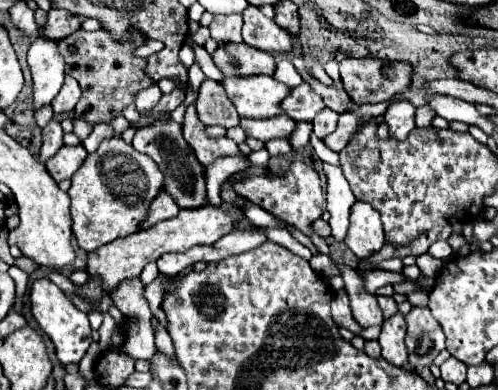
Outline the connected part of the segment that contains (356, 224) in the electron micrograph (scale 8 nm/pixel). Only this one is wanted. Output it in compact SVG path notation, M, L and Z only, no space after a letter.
M363 202L351 206L351 224L343 240L357 258L367 258L383 246L383 226L379 212Z

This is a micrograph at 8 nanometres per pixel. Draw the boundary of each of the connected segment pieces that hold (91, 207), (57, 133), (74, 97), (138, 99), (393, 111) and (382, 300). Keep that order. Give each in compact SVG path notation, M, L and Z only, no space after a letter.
M115 136L103 140L101 146L89 154L81 170L71 178L69 198L71 198L71 218L73 234L77 244L93 252L99 246L113 242L115 238L133 234L147 214L151 200L159 194L163 186L163 172L155 166L155 160L137 152L123 138Z
M51 120L45 128L43 128L43 146L39 152L39 162L47 162L49 158L53 158L53 154L59 152L59 148L63 146L63 128L59 122Z
M65 76L63 88L55 96L55 102L51 102L53 112L57 112L57 114L73 112L75 104L79 102L79 98L81 98L81 86L79 86L79 82L75 82L75 78L71 78L71 76Z
M149 86L149 88L141 90L135 96L135 108L137 108L137 112L151 112L159 104L161 96L163 94L161 94L161 90L157 86Z
M407 98L395 100L385 112L385 122L389 124L389 134L393 138L405 140L415 128L415 106L407 102Z
M377 296L377 302L379 302L385 318L391 318L397 312L397 302L391 296Z

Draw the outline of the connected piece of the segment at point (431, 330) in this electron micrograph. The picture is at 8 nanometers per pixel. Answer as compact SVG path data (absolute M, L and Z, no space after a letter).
M413 308L407 316L407 338L409 364L419 370L431 366L435 356L445 348L445 334L439 322L435 322L429 308Z

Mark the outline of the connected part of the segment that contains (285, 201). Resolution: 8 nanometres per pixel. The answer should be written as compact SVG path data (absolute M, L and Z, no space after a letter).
M293 162L291 168L283 176L273 176L273 174L261 174L261 176L251 176L245 180L235 180L233 190L249 198L253 204L261 206L263 210L275 214L277 218L285 220L287 224L293 224L299 228L303 234L311 236L311 222L321 218L323 214L323 204L325 204L325 192L321 188L319 174L305 162Z

